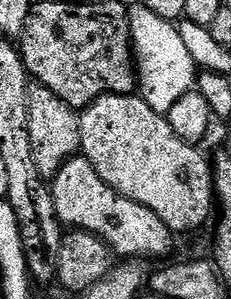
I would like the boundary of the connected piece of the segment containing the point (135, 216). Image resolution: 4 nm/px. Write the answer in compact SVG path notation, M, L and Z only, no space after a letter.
M77 154L65 162L56 175L51 177L50 187L54 198L54 210L58 214L61 225L71 230L81 228L95 236L101 236L113 253L120 258L149 258L148 256L164 256L172 248L174 233L168 229L166 222L154 214L154 210L146 210L138 202L115 192L90 166L83 154Z

